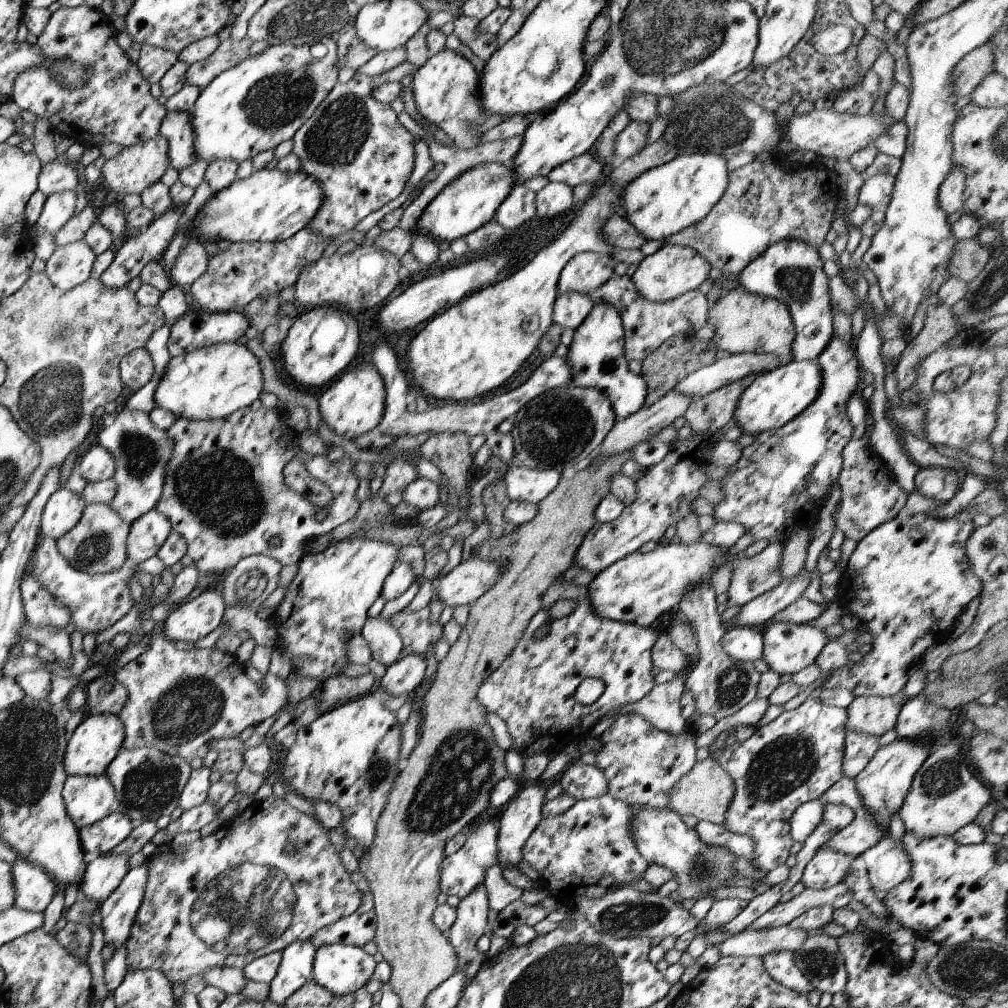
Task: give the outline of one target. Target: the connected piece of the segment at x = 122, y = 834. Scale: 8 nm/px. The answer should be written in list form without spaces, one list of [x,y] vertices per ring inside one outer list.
[[[114,811],[102,820],[78,830],[85,860],[109,853],[125,838],[129,837],[133,826],[125,814]]]

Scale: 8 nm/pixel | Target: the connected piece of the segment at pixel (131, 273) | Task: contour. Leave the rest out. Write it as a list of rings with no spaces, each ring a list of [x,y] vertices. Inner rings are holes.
[[[184,205],[179,208],[169,208],[162,216],[155,218],[147,227],[143,228],[141,234],[129,238],[127,242],[122,246],[119,246],[119,250],[114,253],[113,261],[105,270],[103,270],[103,273],[98,279],[101,284],[105,286],[105,289],[126,287],[129,280],[132,280],[140,274],[140,271],[147,262],[153,261],[154,259],[160,259],[177,232],[177,222],[180,220],[185,207],[186,206]]]

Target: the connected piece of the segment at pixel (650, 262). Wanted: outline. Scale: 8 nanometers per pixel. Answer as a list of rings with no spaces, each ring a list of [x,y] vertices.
[[[663,244],[654,254],[645,256],[629,278],[640,299],[661,303],[697,289],[708,278],[709,270],[707,262],[691,248]]]

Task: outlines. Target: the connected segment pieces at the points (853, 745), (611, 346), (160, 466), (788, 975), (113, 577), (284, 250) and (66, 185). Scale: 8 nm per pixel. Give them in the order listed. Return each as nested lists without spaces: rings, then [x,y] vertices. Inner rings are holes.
[[[846,730],[842,757],[842,777],[853,779],[878,750],[878,737]]]
[[[606,301],[592,304],[585,319],[574,330],[571,345],[565,360],[573,375],[571,385],[599,390],[609,400],[616,421],[632,416],[644,406],[647,386],[640,375],[629,372],[628,362],[623,355],[624,331],[618,311]]]
[[[124,408],[117,409],[107,418],[98,437],[98,445],[107,450],[114,461],[111,480],[116,490],[109,504],[125,523],[131,524],[158,504],[174,442],[165,431],[152,425],[147,413],[125,411]]]
[[[788,949],[780,952],[768,953],[760,958],[765,973],[775,982],[806,995],[813,988],[804,978],[800,969],[794,964],[794,952]]]
[[[43,537],[32,553],[32,570],[30,576],[42,587],[54,602],[68,611],[70,621],[76,630],[87,633],[101,633],[106,628],[123,618],[134,605],[129,594],[127,582],[133,578],[136,565],[125,560],[125,563],[116,570],[107,573],[91,575],[71,567],[56,548],[56,540]]]
[[[306,227],[283,241],[264,242],[235,242],[229,244],[225,250],[218,250],[215,256],[207,256],[206,270],[190,286],[193,296],[193,308],[207,311],[208,313],[227,313],[230,311],[241,312],[243,308],[257,296],[278,294],[288,286],[294,286],[301,270],[311,262],[319,259],[325,248],[333,238],[321,237]]]
[[[63,157],[41,166],[36,179],[37,191],[47,197],[54,193],[74,190],[78,182],[75,167],[76,165],[70,167]]]

